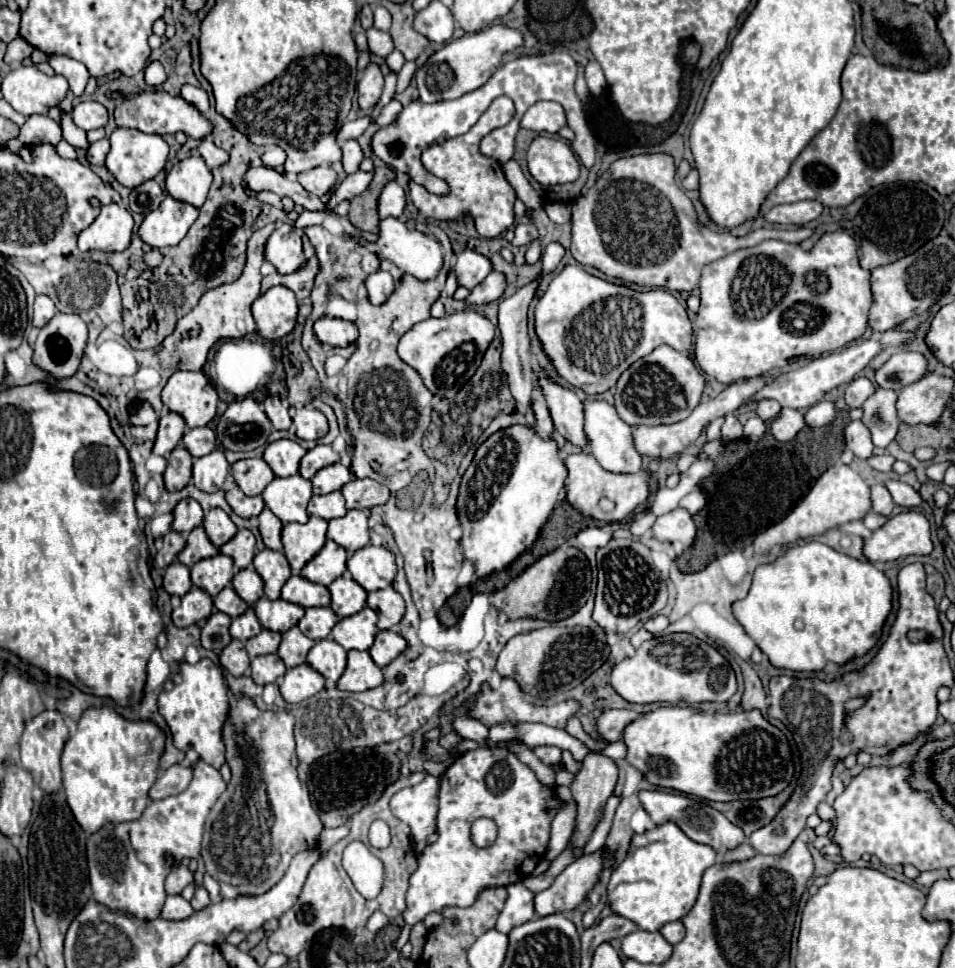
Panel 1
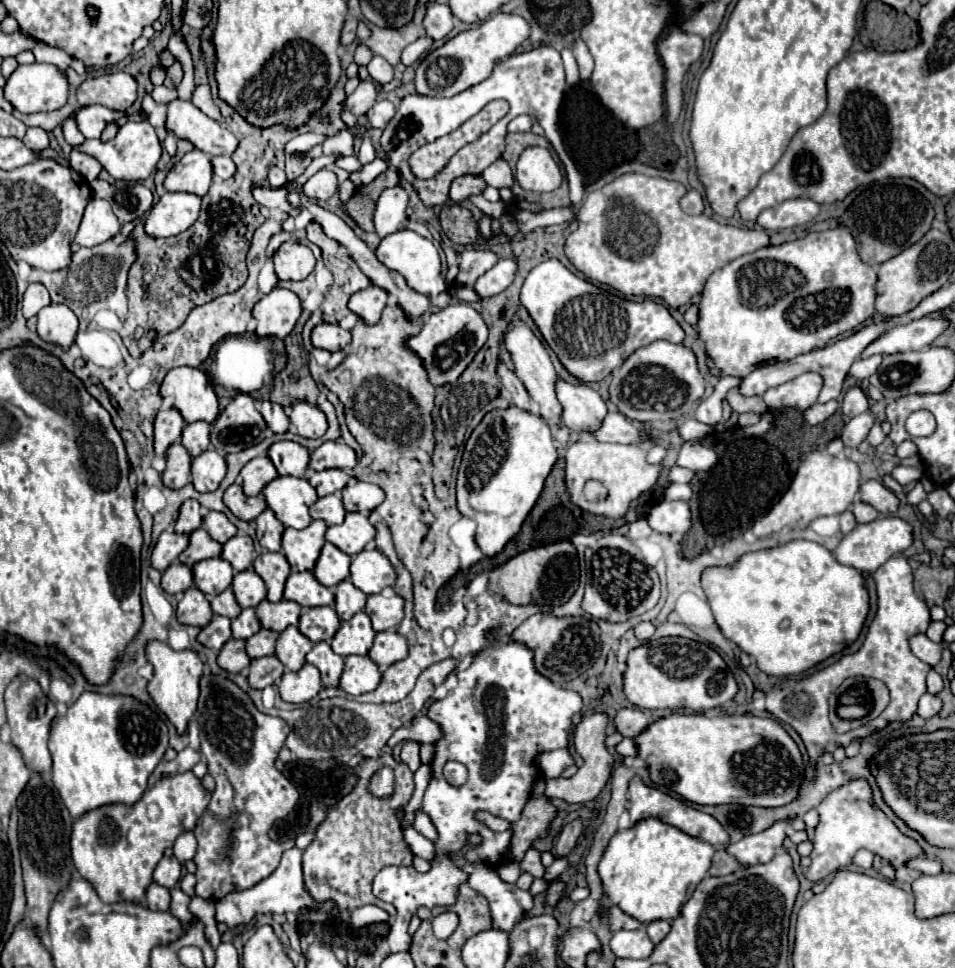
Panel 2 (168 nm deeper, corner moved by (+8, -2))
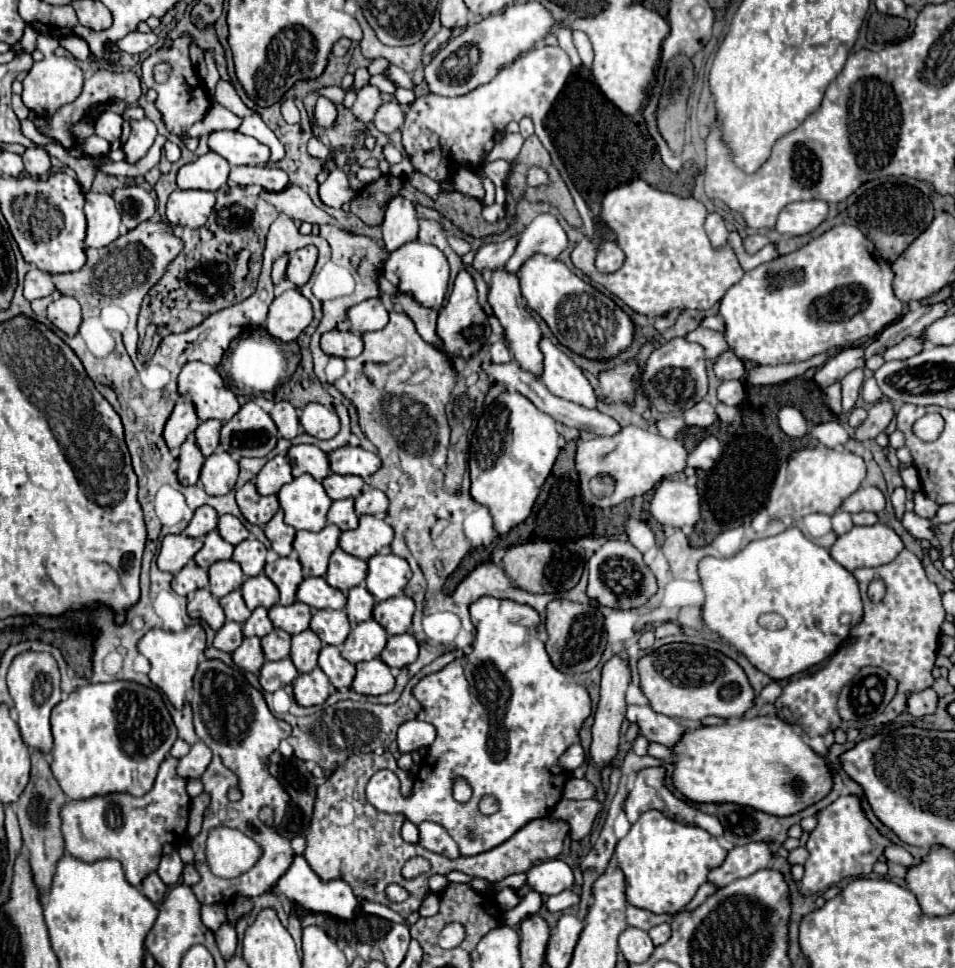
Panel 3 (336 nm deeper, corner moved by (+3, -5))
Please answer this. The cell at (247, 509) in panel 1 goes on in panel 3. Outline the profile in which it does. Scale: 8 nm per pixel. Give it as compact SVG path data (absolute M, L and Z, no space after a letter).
M247 482L237 490L237 504L243 516L257 526L265 526L275 512L279 510L279 500L275 494L271 496L261 496L255 488L253 482Z

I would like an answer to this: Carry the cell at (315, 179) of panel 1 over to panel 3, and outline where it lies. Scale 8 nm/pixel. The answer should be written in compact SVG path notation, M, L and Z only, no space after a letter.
M335 168L329 172L327 180L319 186L319 196L325 206L343 208L357 196L357 192L349 186L347 174L341 168Z

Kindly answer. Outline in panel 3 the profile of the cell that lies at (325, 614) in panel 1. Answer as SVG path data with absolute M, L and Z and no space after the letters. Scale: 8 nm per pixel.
M317 610L311 618L311 630L325 644L341 646L349 636L349 620L343 610Z

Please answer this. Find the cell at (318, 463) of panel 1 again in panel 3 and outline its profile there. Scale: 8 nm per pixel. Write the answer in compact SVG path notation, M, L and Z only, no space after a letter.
M343 446L329 454L331 470L335 474L355 474L361 478L369 478L381 468L381 458L373 452L363 450L361 446Z

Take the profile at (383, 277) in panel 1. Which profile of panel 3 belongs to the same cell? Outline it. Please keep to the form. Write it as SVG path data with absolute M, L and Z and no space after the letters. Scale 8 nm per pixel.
M371 298L365 302L359 302L357 306L349 308L347 312L351 330L353 332L371 332L371 330L381 330L389 322L389 314L379 298Z

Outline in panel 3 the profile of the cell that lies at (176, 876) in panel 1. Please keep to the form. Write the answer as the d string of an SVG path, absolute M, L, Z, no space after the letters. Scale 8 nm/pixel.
M173 852L173 854L167 854L161 858L157 874L165 884L171 886L171 884L177 884L177 880L181 878L181 870L183 870L183 862L181 862L179 854Z

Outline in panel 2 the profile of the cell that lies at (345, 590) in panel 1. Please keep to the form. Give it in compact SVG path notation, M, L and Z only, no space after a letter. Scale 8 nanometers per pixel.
M344 579L344 581L340 581L336 585L334 595L336 595L334 609L336 609L336 613L338 613L338 617L342 621L348 621L358 611L362 611L364 609L364 603L366 603L366 597L368 597L366 593L362 593L360 589L356 589L348 579Z

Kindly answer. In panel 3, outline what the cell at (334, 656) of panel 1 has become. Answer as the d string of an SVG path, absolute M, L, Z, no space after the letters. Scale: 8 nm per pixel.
M323 646L319 652L319 668L327 674L329 682L339 688L349 688L355 678L355 666L351 662L345 662L337 646Z

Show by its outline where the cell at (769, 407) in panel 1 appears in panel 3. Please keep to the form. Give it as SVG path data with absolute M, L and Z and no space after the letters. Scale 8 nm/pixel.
M739 380L721 382L721 386L717 388L717 398L727 406L739 406L743 396L745 396L745 390L743 390L743 384Z

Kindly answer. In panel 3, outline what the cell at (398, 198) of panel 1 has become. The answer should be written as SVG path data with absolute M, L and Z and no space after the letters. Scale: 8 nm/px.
M401 196L393 198L387 206L381 228L383 228L383 242L387 252L393 252L403 244L417 240L419 222L415 216L415 206Z

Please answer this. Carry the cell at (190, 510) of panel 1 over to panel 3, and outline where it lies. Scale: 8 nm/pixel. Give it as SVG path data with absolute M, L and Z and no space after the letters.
M201 506L195 510L185 534L191 538L203 538L213 530L217 530L217 512L211 506Z

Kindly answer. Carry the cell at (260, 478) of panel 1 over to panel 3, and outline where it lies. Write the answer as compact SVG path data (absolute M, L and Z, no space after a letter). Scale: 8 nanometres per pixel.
M279 454L261 468L261 472L255 476L255 486L261 496L269 496L277 494L281 486L291 480L293 480L291 460L287 454Z

